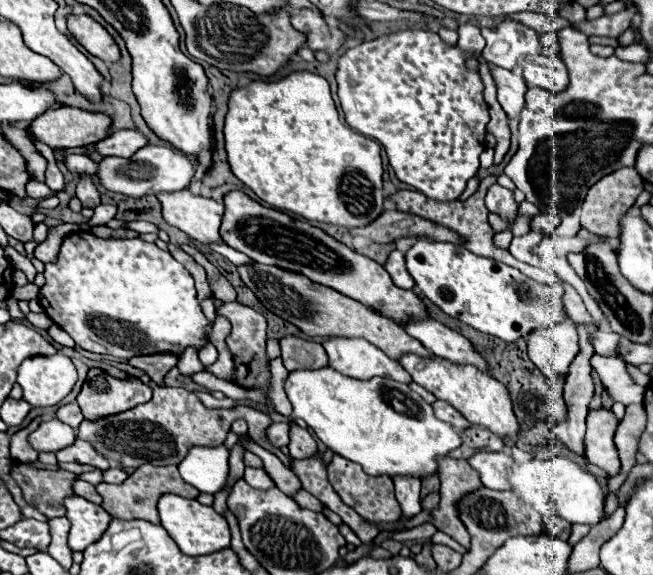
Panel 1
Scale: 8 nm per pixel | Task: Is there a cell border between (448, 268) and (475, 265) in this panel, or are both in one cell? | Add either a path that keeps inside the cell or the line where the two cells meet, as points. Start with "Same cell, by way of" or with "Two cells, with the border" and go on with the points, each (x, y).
Same cell, by way of (447, 270), (455, 273)

